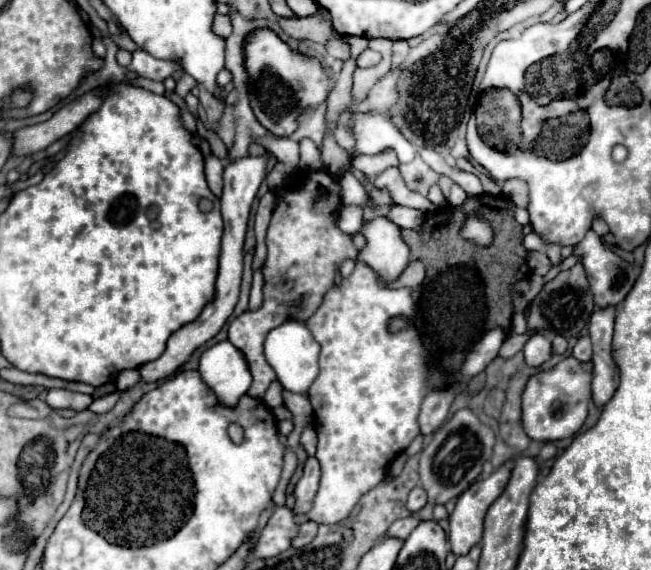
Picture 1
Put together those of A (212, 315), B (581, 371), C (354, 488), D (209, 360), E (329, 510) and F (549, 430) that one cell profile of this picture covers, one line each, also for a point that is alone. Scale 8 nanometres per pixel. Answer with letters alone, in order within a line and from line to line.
A
B F
C E
D

